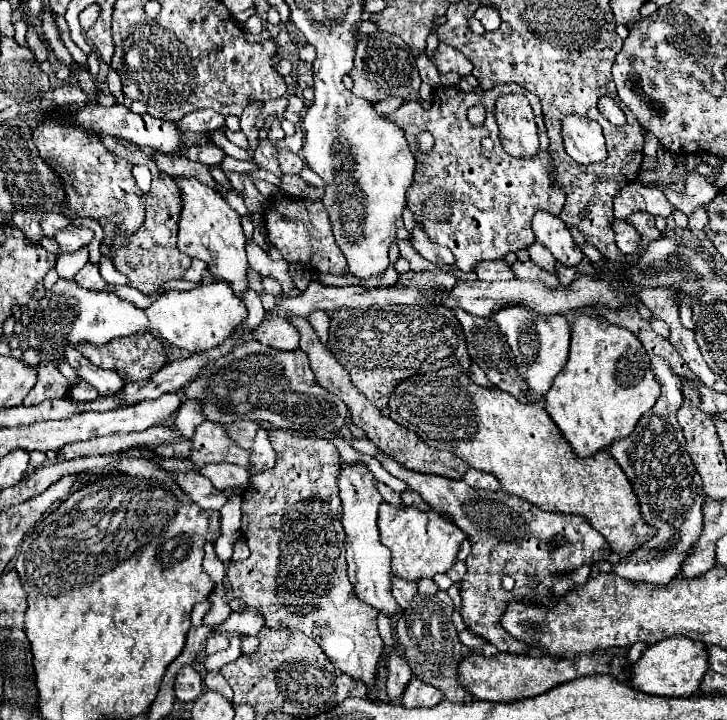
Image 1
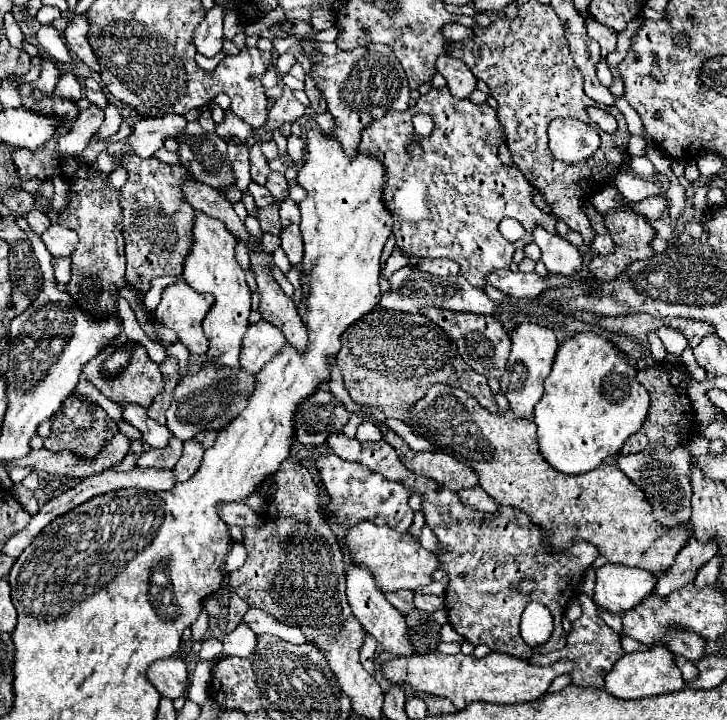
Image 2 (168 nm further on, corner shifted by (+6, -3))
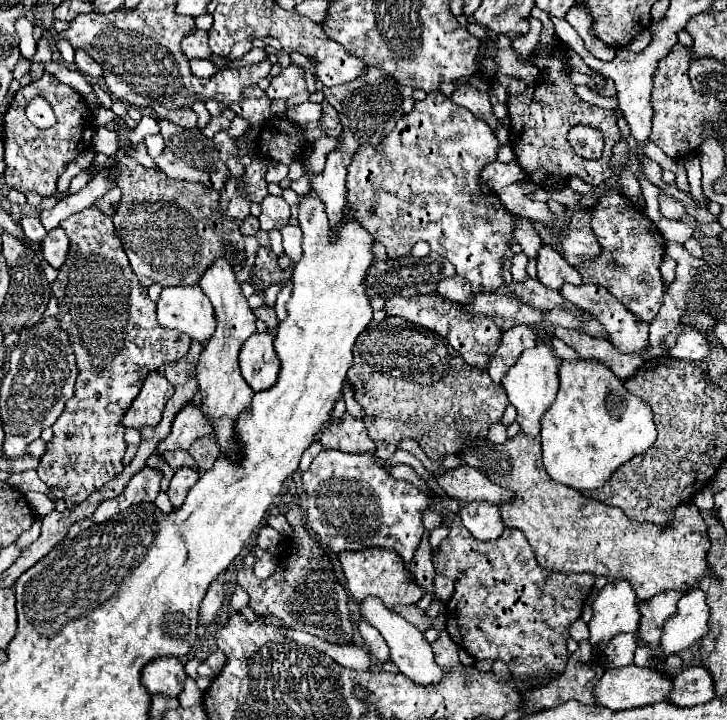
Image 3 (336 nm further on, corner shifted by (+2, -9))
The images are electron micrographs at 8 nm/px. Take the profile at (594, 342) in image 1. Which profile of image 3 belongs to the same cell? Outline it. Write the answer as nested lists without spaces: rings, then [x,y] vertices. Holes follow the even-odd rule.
[[[562,361],[560,389],[554,403],[542,415],[542,457],[546,473],[572,489],[598,489],[612,473],[628,463],[632,457],[644,453],[656,439],[650,405],[640,397],[628,393],[622,381],[598,361]]]

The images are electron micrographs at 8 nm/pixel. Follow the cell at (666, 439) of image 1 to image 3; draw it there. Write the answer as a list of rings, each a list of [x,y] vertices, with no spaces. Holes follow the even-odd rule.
[[[628,581],[608,583],[592,603],[590,645],[594,649],[604,649],[608,641],[620,633],[636,633],[640,621],[640,611],[636,605],[636,595]]]

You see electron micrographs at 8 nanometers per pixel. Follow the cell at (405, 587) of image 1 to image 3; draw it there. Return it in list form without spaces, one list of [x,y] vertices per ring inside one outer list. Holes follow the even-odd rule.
[[[398,605],[392,609],[396,615],[404,617],[408,623],[412,623],[416,629],[420,631],[426,631],[426,629],[438,629],[438,631],[444,631],[444,623],[446,623],[446,617],[444,615],[438,615],[436,619],[430,619],[420,607],[416,605]]]

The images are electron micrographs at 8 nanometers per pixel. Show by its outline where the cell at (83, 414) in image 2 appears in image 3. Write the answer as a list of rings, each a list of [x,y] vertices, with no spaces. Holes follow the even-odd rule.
[[[90,207],[62,221],[62,229],[70,239],[68,259],[60,267],[60,273],[50,287],[52,295],[58,299],[60,327],[68,333],[70,345],[76,355],[78,379],[74,397],[66,403],[66,409],[58,417],[58,423],[54,423],[54,437],[50,439],[50,443],[46,443],[46,453],[40,459],[36,471],[46,485],[56,485],[66,493],[64,501],[72,511],[76,505],[86,501],[92,491],[100,489],[106,481],[122,473],[122,457],[126,451],[122,425],[124,411],[136,399],[144,379],[152,371],[158,371],[166,363],[176,363],[188,353],[190,339],[188,335],[166,329],[158,323],[156,303],[148,297],[148,289],[142,287],[138,277],[132,273],[122,243],[114,233],[112,217],[104,215],[96,207]]]

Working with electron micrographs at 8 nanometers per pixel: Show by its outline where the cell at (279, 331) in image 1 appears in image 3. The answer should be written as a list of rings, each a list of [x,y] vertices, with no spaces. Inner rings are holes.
[[[264,331],[248,337],[240,349],[240,373],[252,391],[266,391],[278,379],[280,361],[272,343],[274,335]]]

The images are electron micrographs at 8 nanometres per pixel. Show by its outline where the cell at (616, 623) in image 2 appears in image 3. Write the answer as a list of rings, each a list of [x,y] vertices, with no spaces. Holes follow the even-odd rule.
[[[632,633],[618,635],[618,639],[612,639],[608,643],[608,647],[604,649],[606,667],[614,669],[614,667],[632,665],[632,661],[634,661],[634,649],[636,649],[636,637]]]

